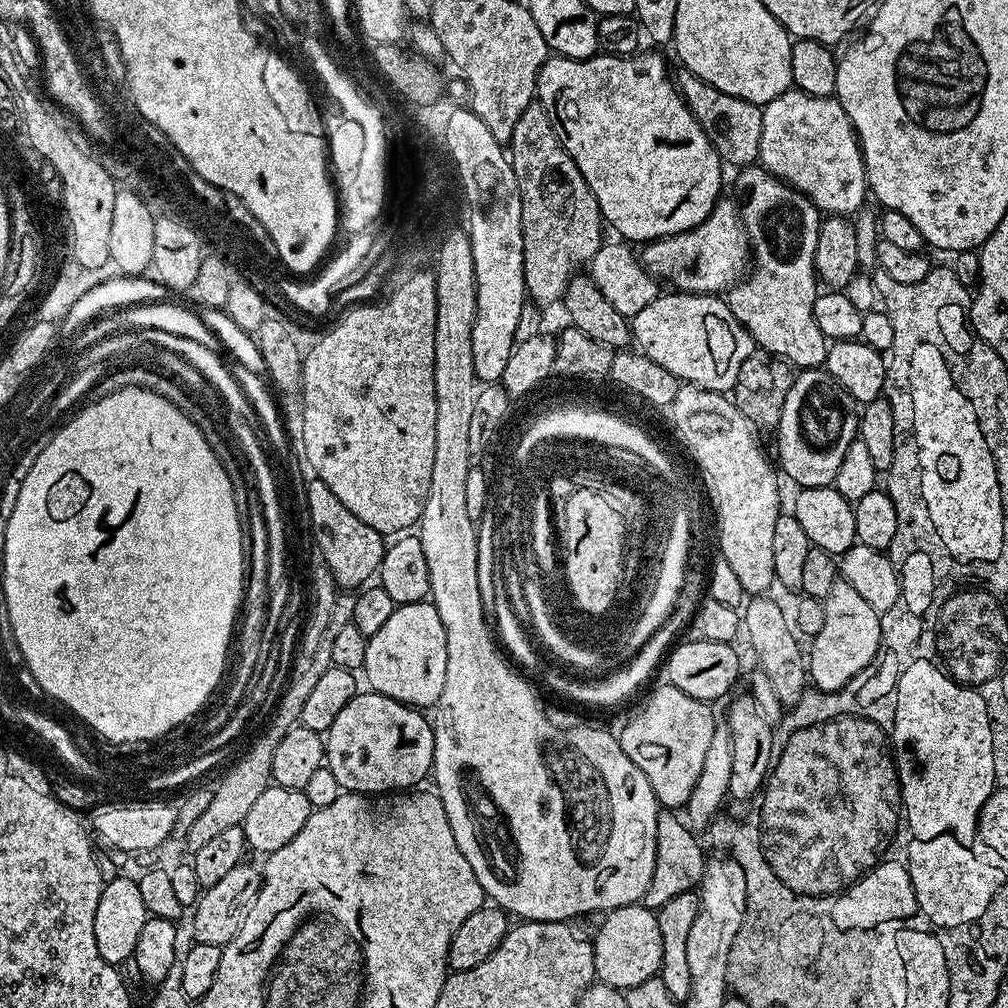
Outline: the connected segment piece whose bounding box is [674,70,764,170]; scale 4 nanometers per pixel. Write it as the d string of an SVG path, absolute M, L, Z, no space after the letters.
M687 70L675 73L674 83L725 165L733 164L733 169L739 170L755 165L759 161L764 113L761 105L746 102L746 98L734 98L734 94L726 94L718 90L718 86L710 86L710 82L698 78Z

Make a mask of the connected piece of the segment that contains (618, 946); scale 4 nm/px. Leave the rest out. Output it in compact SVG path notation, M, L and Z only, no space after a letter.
M643 903L627 904L621 908L613 908L601 920L604 921L592 940L594 970L599 983L627 990L659 973L662 933L658 930L658 918L653 909L644 907Z

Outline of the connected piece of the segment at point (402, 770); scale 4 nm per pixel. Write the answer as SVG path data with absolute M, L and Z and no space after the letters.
M361 691L338 713L338 718L326 733L326 768L341 784L341 789L361 794L392 794L397 790L412 790L419 780L429 779L434 758L434 734L421 709L403 704L381 692Z

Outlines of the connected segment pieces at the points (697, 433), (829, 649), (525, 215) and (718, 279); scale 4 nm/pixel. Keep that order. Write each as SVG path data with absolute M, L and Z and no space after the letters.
M684 384L679 390L678 394L674 398L674 402L670 406L670 413L672 412L672 424L674 427L676 427L676 432L678 435L680 435L680 440L682 443L685 444L686 447L688 447L688 452L690 455L692 455L692 460L694 463L697 464L698 467L700 467L700 476L702 479L704 479L704 488L706 491L708 491L708 500L710 503L712 503L712 508L714 511L716 511L716 528L718 531L720 531L720 552L719 555L724 559L726 562L730 562L730 570L734 570L734 574L738 574L738 582L742 582L742 586L744 587L745 593L748 594L764 594L767 593L768 587L773 587L775 578L776 578L776 571L774 570L774 522L777 520L777 518L780 517L782 514L782 508L780 508L780 484L778 481L776 481L776 472L777 469L774 467L772 469L772 464L770 461L767 460L766 457L764 457L764 452L762 449L760 449L760 444L756 439L758 439L757 433L754 431L751 424L748 423L747 418L745 418L744 415L737 410L735 403L725 393L722 392L711 392L710 390L706 390L705 388L698 388L694 384Z
M843 578L837 579L836 584L830 586L830 594L826 594L823 600L825 606L825 621L822 630L816 636L811 637L812 649L807 649L807 675L811 683L821 692L836 692L850 682L862 671L867 664L870 664L880 649L880 618L881 613L875 612L859 594Z
M539 102L525 106L524 112L516 119L510 141L510 159L522 198L524 291L540 306L552 304L555 300L556 303L563 301L566 286L572 281L572 277L577 275L578 270L583 269L580 267L583 264L585 267L591 261L592 255L598 251L602 243L600 235L606 232L598 198L594 198L586 178L582 178L582 170L578 170L574 158L562 146L546 110Z
M735 199L717 200L714 210L698 226L682 234L661 240L649 240L639 249L640 263L657 281L677 292L694 294L724 294L749 271L750 249L748 236L740 221L740 210Z

